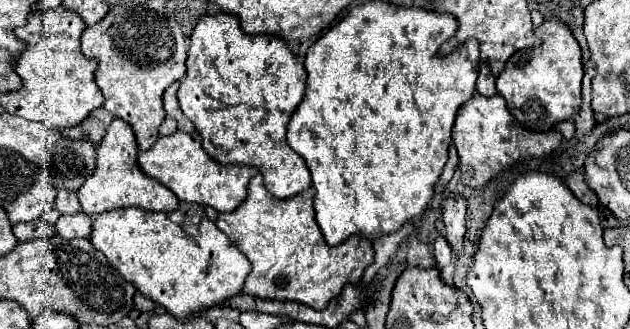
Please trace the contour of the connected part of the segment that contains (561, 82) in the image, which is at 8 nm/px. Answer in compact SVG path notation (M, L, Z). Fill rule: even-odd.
M545 20L537 30L537 38L541 40L541 46L523 50L513 54L511 60L507 60L505 70L497 78L497 92L505 98L507 106L531 106L531 116L527 124L521 124L525 130L533 132L549 132L555 124L563 120L571 120L579 108L581 108L581 78L583 78L583 62L581 62L581 48L577 40L573 38L571 30L557 20Z

